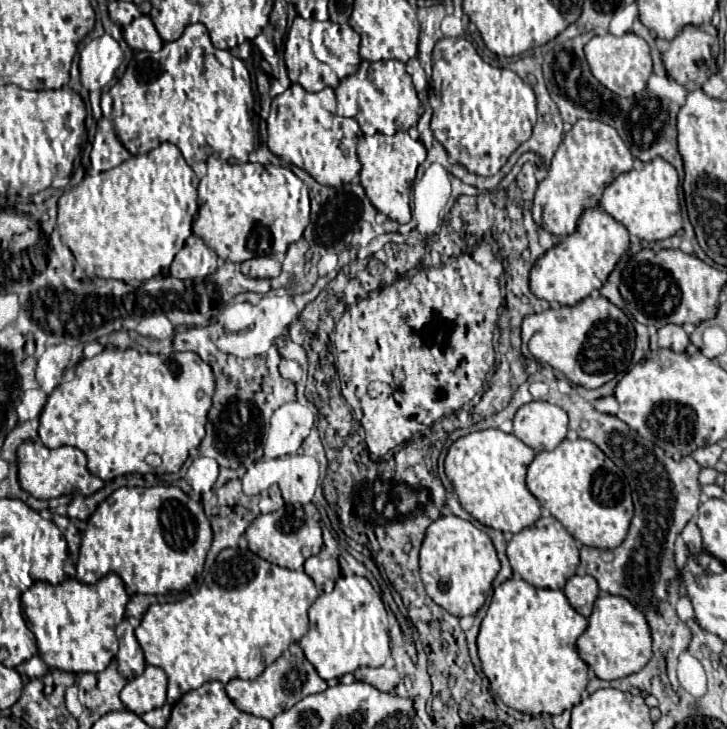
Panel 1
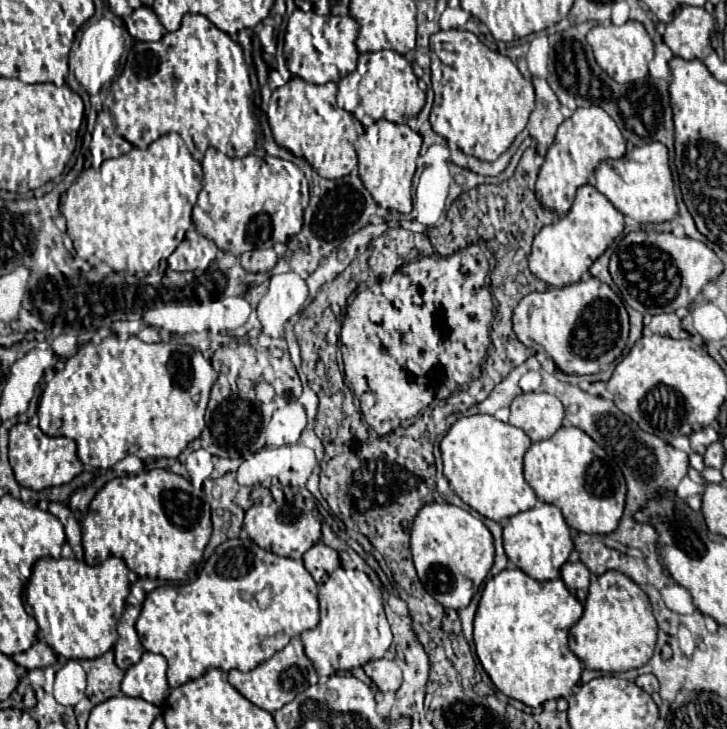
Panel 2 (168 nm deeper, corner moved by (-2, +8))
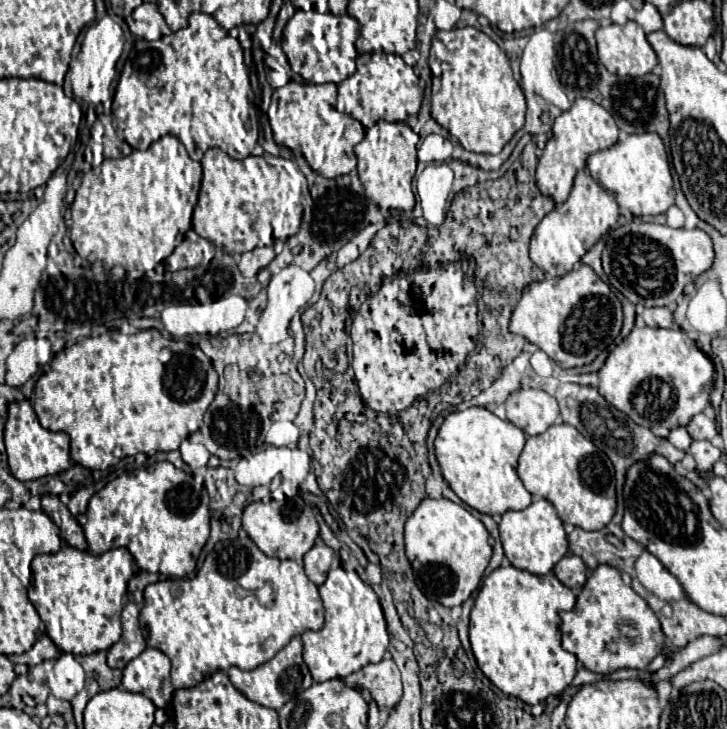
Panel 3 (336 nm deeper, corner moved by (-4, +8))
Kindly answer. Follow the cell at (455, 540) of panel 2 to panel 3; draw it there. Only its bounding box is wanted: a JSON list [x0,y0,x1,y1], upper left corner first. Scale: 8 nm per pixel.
[406,497,492,607]

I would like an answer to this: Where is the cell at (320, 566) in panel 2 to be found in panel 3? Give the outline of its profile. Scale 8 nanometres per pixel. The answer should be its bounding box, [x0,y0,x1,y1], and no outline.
[304,541,334,585]

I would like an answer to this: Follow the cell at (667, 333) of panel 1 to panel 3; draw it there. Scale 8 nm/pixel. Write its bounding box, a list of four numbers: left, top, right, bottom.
[642,307,674,329]

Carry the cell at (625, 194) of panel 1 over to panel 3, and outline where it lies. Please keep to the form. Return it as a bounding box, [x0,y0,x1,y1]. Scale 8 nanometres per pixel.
[588,133,674,217]

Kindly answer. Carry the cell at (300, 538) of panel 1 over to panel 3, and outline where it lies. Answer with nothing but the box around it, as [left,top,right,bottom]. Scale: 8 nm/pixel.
[242,499,318,563]

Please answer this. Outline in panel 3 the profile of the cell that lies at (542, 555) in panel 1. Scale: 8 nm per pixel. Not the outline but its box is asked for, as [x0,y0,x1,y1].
[500,501,568,575]

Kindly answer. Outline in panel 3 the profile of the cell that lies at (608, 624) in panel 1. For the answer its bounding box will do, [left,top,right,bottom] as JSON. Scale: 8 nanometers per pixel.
[562,565,664,675]

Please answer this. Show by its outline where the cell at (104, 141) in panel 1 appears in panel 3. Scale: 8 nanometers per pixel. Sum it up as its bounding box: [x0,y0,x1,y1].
[84,114,132,167]

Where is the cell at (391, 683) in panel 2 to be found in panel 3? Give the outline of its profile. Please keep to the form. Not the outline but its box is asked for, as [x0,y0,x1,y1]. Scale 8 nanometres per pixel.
[344,659,402,707]

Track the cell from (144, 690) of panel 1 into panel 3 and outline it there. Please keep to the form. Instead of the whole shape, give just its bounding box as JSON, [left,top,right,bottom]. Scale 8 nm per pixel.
[122,649,174,707]

